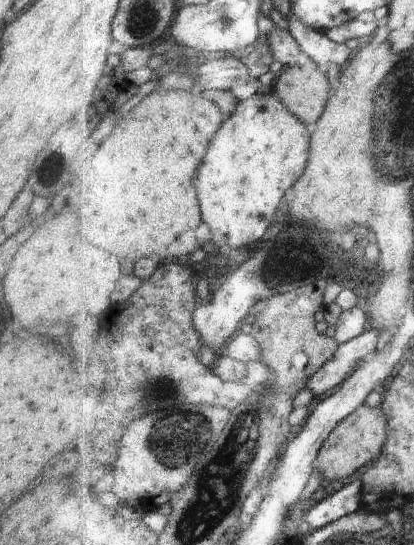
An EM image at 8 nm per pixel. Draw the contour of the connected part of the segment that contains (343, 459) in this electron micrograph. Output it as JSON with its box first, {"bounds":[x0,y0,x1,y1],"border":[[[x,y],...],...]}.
{"bounds":[316,403,389,482],"border":[[[366,403],[361,406],[352,418],[346,418],[340,422],[338,428],[328,438],[328,442],[320,451],[316,472],[321,475],[322,480],[334,482],[344,480],[352,474],[356,474],[360,468],[364,468],[368,462],[375,462],[384,452],[389,435],[389,416],[383,406],[373,407]]]}

